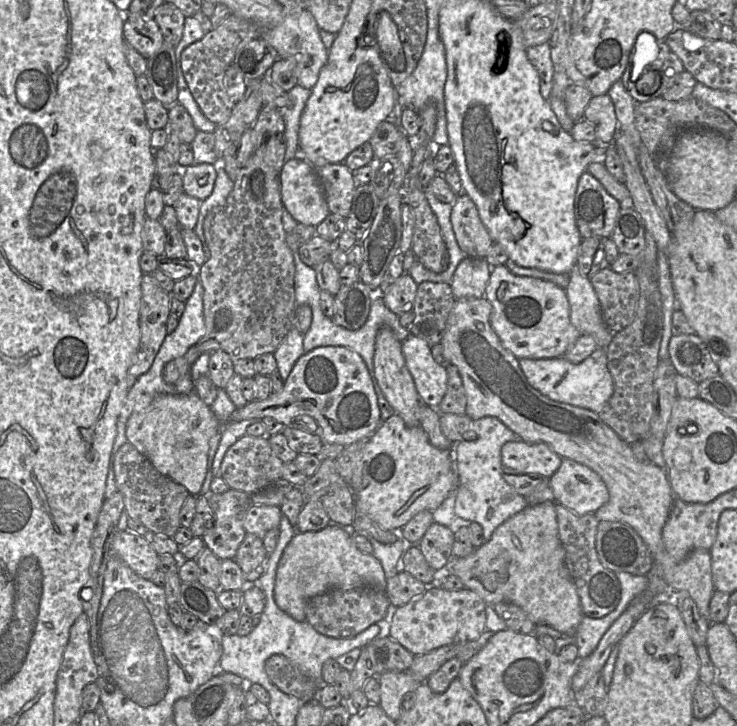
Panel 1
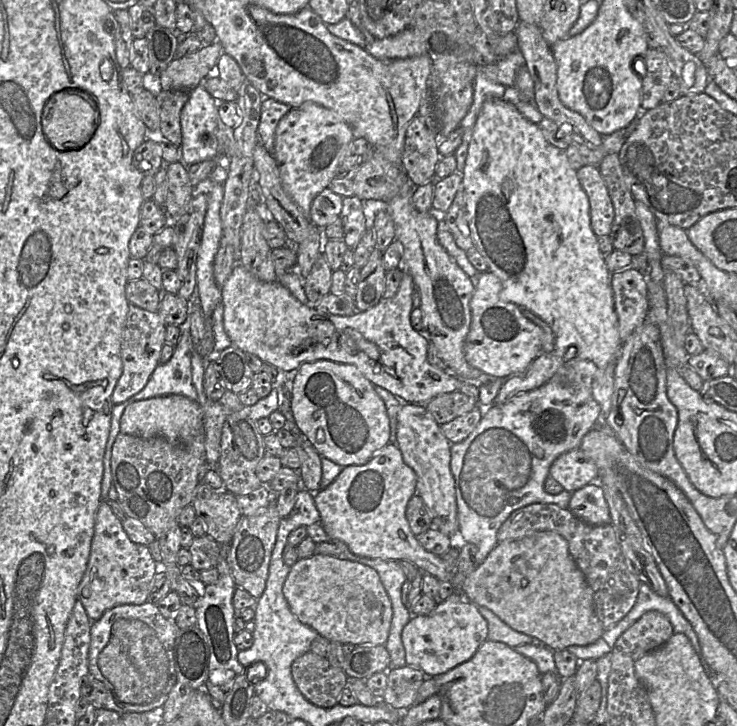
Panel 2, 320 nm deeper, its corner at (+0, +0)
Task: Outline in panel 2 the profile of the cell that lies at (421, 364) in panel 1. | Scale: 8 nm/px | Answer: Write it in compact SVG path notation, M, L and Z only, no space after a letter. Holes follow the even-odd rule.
M239 263L233 268L221 288L221 303L224 307L223 325L232 341L232 346L245 353L256 355L263 362L283 372L296 372L303 363L318 360L352 364L373 385L386 389L395 397L402 398L410 404L425 405L441 394L459 391L463 380L428 362L427 352L430 341L425 333L417 332L410 321L414 290L415 284L412 276L404 272L399 289L392 298L382 298L376 306L353 316L331 315L302 304L279 281L264 282L257 279Z

